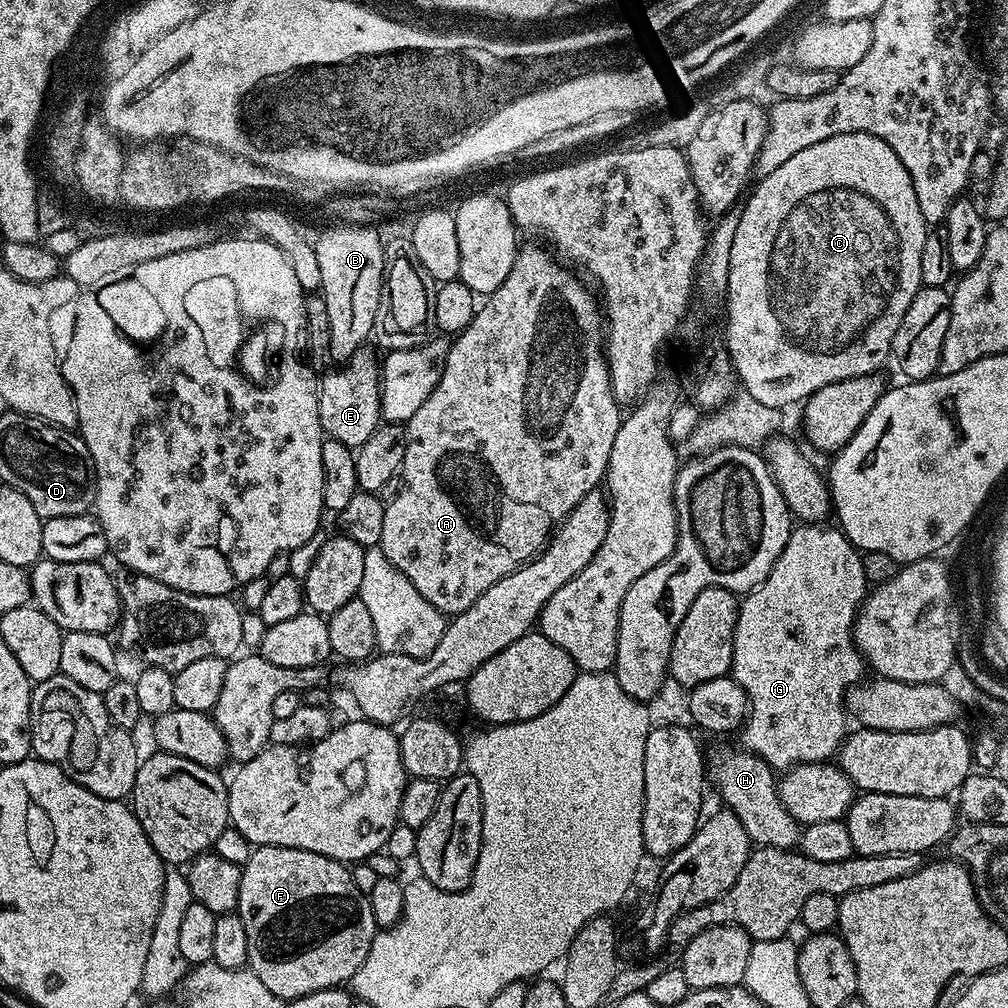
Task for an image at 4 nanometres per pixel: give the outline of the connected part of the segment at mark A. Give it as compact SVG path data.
M536 242L528 243L532 244L525 248L523 245L517 251L516 261L506 282L502 282L502 286L498 286L498 290L494 290L483 301L481 308L479 305L475 309L472 321L451 341L439 386L406 421L406 454L402 479L399 481L400 489L397 490L396 497L392 501L389 499L384 505L382 538L378 547L385 552L392 565L414 584L418 593L448 618L453 618L467 607L473 606L475 600L499 579L506 578L544 551L554 529L563 523L578 506L578 502L592 490L601 487L608 471L610 446L614 446L614 434L618 434L620 429L622 408L612 393L601 305L595 295L584 296L584 288L580 285L581 277L575 271L557 263L547 247Z

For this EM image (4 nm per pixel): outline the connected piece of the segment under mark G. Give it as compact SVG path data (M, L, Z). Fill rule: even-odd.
M804 524L803 526L793 527L790 538L786 542L786 546L782 550L782 554L778 554L778 562L774 562L774 566L770 570L770 574L764 579L756 588L747 593L739 601L738 611L736 613L736 629L734 630L734 650L732 651L732 671L730 673L732 679L738 682L738 686L742 686L742 690L748 695L748 710L744 718L742 727L739 729L738 737L740 736L739 743L743 745L747 751L753 752L755 756L760 756L762 759L770 765L774 770L787 770L795 766L796 764L818 764L821 762L828 762L833 759L839 753L840 746L843 744L846 736L849 735L850 717L846 711L846 697L848 695L848 689L855 686L855 684L861 683L863 672L866 672L866 661L863 656L860 655L859 650L856 648L856 642L852 639L852 627L856 621L856 613L859 612L861 604L864 603L865 596L870 591L870 585L866 578L866 570L864 569L864 557L861 553L850 543L848 537L844 535L843 531L839 527L833 526L833 528L824 528L828 526L821 526L820 524Z

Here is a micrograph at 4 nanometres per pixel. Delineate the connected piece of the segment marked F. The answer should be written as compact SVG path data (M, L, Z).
M261 844L253 847L248 861L240 869L240 889L238 890L238 902L236 912L242 918L242 926L246 926L246 946L248 947L247 967L262 980L263 985L276 994L278 998L287 1002L297 1000L311 992L326 990L327 988L338 988L349 983L355 972L366 962L366 954L370 954L370 946L374 942L378 931L374 922L374 914L370 910L368 898L354 886L354 878L351 871L341 861L314 854L310 850L298 850L297 848L283 848L273 844Z

